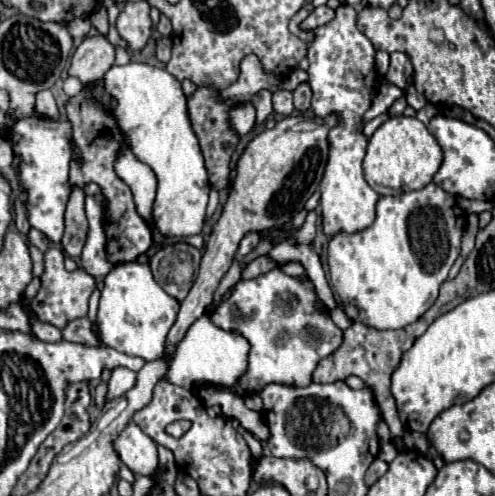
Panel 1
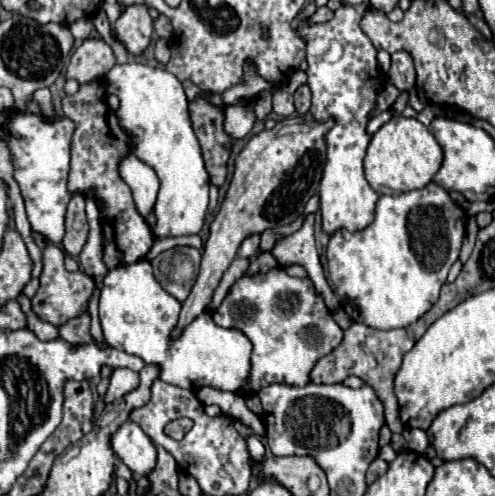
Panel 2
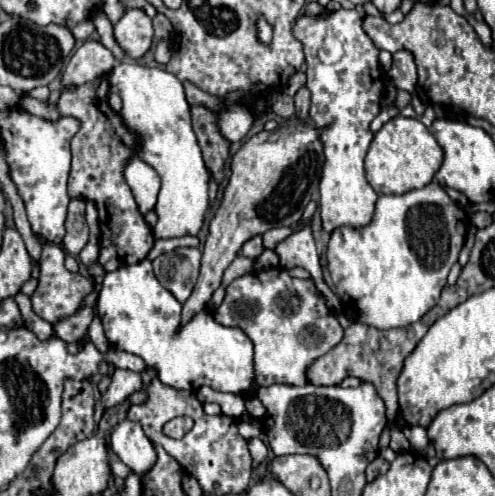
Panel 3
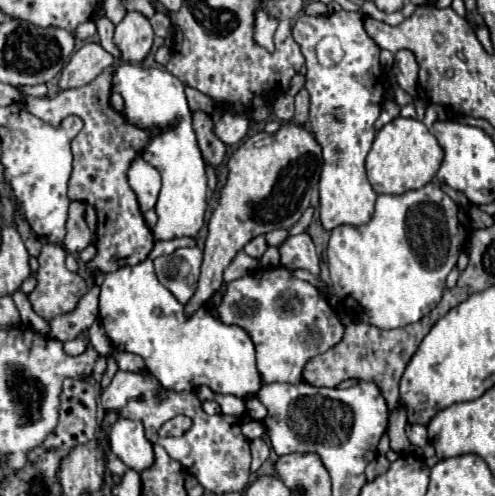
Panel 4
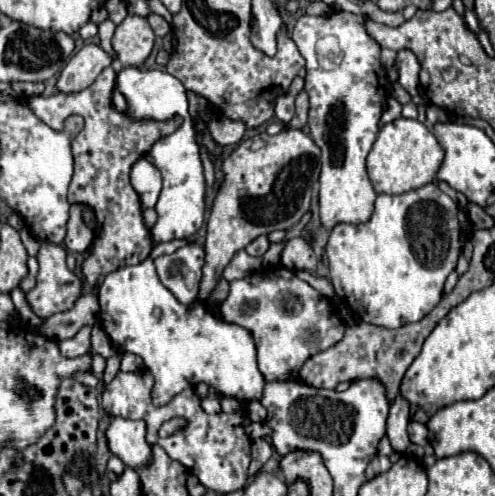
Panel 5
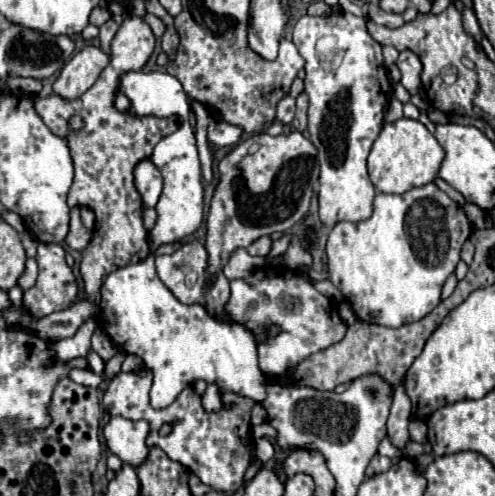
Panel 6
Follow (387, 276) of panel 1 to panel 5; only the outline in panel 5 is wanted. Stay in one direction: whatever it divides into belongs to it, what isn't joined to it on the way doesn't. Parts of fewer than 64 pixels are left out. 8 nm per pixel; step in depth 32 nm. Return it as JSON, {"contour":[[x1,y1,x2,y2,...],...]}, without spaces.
{"contour":[[430,182,422,188,416,188,416,190,410,190,410,192,404,192,404,194,398,194,398,196,392,196,392,194,378,194,376,198,376,210,372,214,372,218,364,224,338,224,336,228,332,228,330,232,330,240,328,240,328,246,326,246,326,256,328,256,328,268,330,268,330,282,332,286,338,290,342,288,342,298,346,302,346,306,352,310,352,314,362,320,362,322,368,322,368,324,376,324,376,326,382,326,382,328,400,328,404,324,410,324,410,322,418,322,422,320,428,312,432,312,432,308,440,302,442,298,442,290,444,290,444,282,446,282,446,276,456,268,456,262,458,262,458,256,462,252,462,246,464,242,468,240,470,236,470,220,468,216,464,214,462,208,456,206,456,202,446,196,436,182]]}

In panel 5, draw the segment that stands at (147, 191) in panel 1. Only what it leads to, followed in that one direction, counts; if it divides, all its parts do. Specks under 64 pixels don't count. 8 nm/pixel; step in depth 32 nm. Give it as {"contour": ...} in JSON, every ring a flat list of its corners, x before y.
{"contour":[[140,158,130,170,130,184,140,196,142,210,154,208,162,190,162,176,156,166,152,166,148,160]]}

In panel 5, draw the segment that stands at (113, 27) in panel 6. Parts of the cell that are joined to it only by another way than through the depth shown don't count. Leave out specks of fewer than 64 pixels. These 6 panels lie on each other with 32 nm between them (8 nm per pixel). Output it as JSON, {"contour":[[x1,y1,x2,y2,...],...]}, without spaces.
{"contour":[[104,20,104,22,100,22,98,24,98,36,100,36,100,46,108,52,108,54,112,54,114,56,114,48,112,48,112,34,114,34,114,30,116,30,116,24,112,22,112,20]]}

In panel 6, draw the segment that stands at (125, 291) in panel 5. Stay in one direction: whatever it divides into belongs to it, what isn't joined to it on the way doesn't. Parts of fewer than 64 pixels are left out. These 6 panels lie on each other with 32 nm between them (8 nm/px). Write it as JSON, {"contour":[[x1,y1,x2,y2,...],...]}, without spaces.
{"contour":[[152,254,146,260,118,268,116,272,104,278,104,284,100,288,100,322,106,334,122,352,140,356,146,368,152,370,154,384,150,392,150,402,154,408,166,408,176,400,176,396,184,388,194,386,196,380,204,380,206,384,216,384,220,392,236,392,238,396,248,396,256,402,262,402,266,398,264,390,266,378,258,368,254,334,236,322,214,320,200,304,186,306,178,302,176,296,158,278]]}

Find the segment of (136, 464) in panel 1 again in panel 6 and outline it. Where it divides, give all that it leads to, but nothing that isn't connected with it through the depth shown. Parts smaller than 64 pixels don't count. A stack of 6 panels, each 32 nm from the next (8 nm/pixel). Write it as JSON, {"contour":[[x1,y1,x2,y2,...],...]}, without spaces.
{"contour":[[112,416,110,422,104,426,104,436,108,450,116,454,124,464,132,464,136,468,136,464,142,464,144,456,148,456,146,420,132,422,122,416]]}

